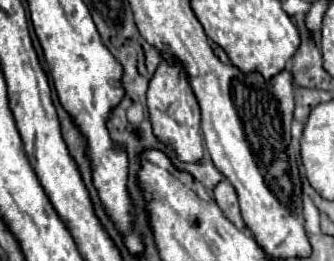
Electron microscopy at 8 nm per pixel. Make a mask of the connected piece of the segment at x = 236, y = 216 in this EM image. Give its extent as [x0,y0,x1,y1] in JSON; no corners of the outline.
[215,181,247,231]

